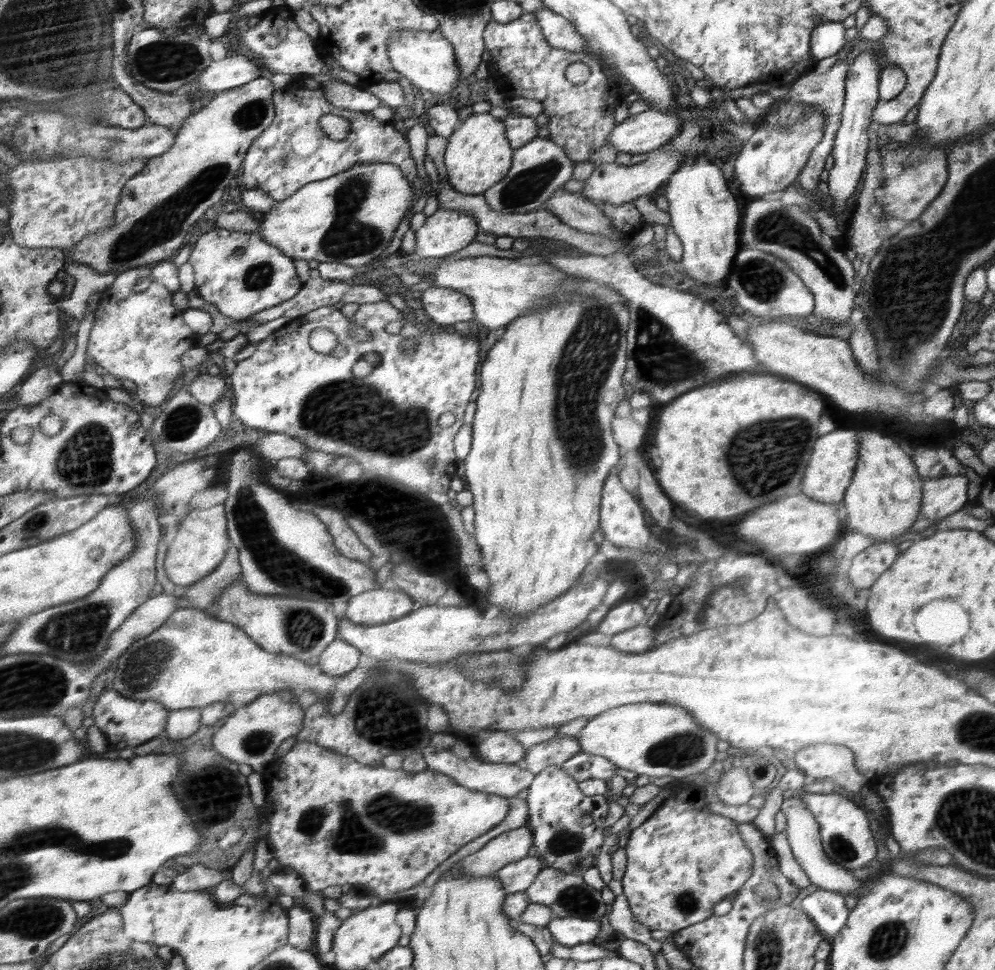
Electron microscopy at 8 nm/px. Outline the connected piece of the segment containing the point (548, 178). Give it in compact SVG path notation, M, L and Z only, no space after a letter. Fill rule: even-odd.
M540 137L529 140L524 147L516 149L509 174L483 193L485 201L492 210L502 214L546 209L550 195L572 178L575 165L565 149L553 140Z

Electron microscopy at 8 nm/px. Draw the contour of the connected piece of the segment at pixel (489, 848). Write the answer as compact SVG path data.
M527 825L504 832L481 850L460 861L456 869L462 869L464 877L474 879L494 875L508 864L525 859L528 854L533 853L534 843L533 830Z

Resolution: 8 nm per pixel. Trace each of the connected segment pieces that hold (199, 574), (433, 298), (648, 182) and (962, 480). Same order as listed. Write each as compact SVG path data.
M220 504L214 508L193 510L184 518L175 541L168 547L165 570L180 591L205 579L226 562L229 557L228 550L232 548L227 506Z
M432 286L422 292L422 304L431 320L441 325L472 321L471 297L453 288Z
M663 148L658 156L652 156L640 164L622 165L616 162L602 163L595 166L590 177L585 180L584 188L581 193L583 196L597 204L609 202L614 206L632 203L633 200L640 198L641 195L650 195L664 182L667 181L685 165L686 155L682 151L672 151L670 148Z
M963 474L927 480L921 512L924 523L935 523L962 509L969 502L969 484Z

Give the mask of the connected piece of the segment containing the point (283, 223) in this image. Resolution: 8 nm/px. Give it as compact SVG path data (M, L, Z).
M357 164L348 171L305 184L264 215L259 235L300 260L340 263L354 268L372 264L388 248L396 224L412 207L414 192L400 165Z

